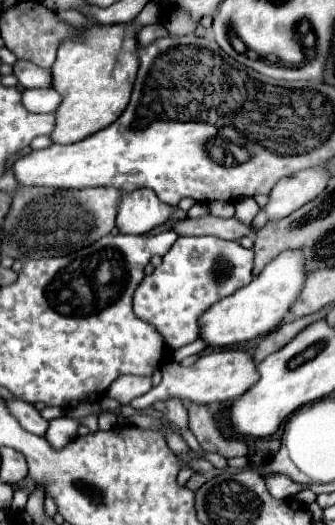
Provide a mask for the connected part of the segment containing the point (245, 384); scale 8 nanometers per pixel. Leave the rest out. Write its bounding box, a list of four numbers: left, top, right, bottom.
[129,349,259,409]

